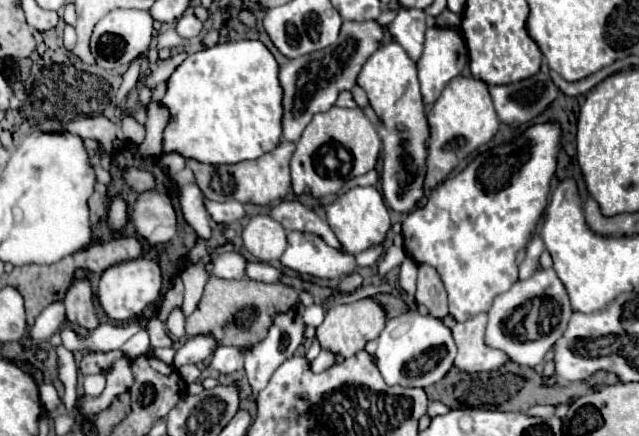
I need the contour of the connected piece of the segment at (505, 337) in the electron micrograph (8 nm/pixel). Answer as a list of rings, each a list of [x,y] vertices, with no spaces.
[[[540,268],[532,278],[518,280],[506,294],[494,300],[488,312],[486,344],[490,348],[502,350],[512,362],[534,368],[544,364],[546,354],[562,338],[570,316],[570,300],[566,298],[566,290],[560,278],[552,268]]]

